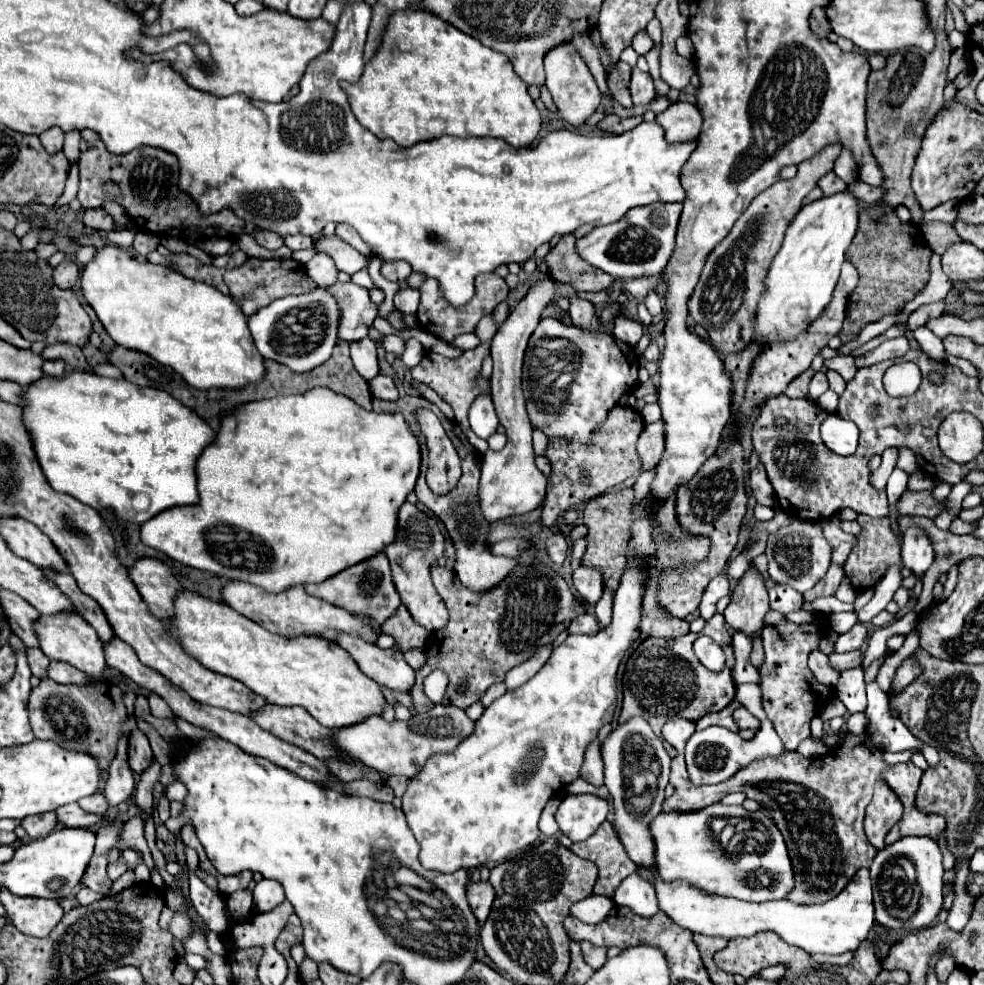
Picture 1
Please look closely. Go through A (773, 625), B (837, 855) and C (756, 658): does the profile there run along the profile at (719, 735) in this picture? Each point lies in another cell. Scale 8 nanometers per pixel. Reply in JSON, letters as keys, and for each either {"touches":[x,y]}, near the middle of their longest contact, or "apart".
{"A":{"touches":[779,736]},"B":{"touches":[729,776]},"C":"apart"}

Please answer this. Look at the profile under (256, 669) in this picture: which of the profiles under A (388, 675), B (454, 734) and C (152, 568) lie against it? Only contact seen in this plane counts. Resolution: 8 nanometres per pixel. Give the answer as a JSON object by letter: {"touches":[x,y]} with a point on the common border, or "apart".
{"A":{"touches":[356,663]},"B":{"touches":[358,721]},"C":{"touches":[173,606]}}

